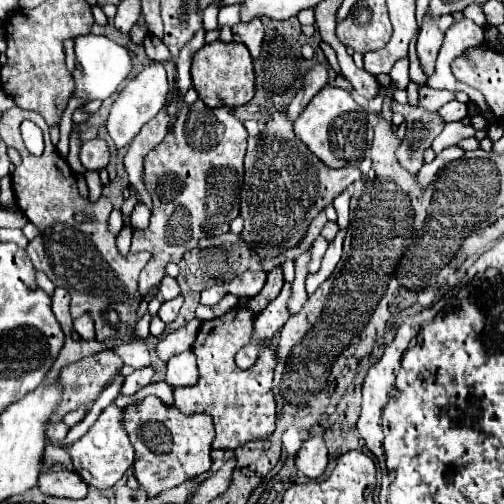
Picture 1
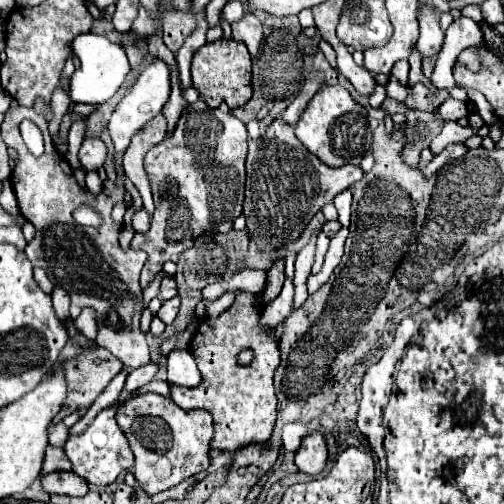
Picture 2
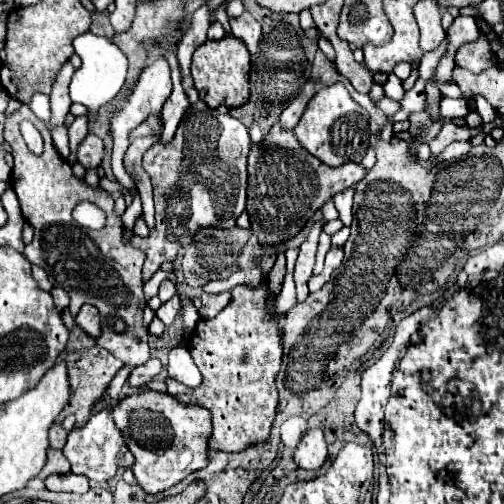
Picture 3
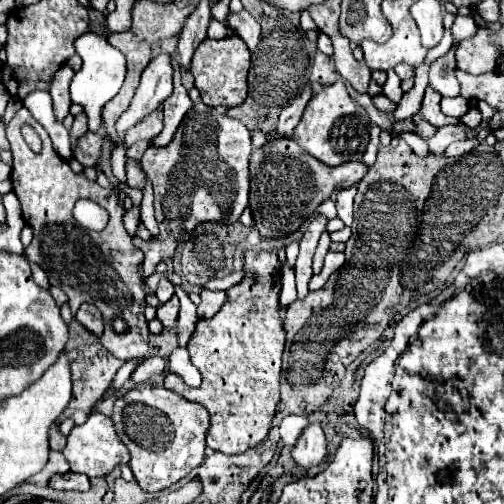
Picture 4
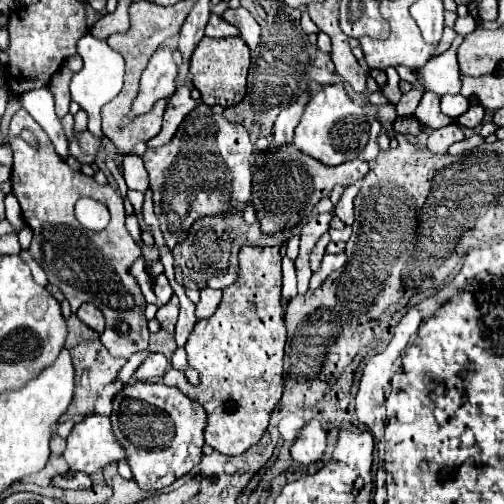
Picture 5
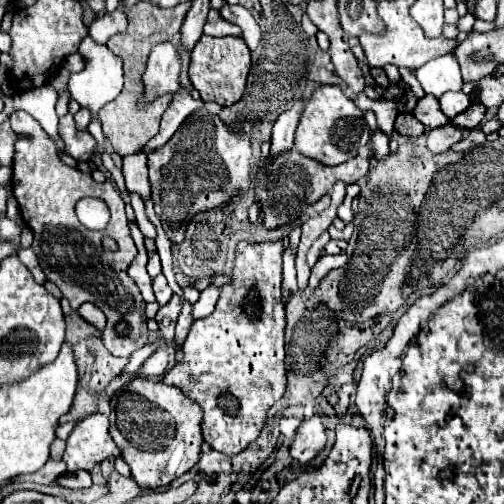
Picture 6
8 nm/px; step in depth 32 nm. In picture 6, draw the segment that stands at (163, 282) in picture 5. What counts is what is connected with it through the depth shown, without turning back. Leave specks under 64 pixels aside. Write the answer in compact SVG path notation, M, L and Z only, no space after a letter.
M158 274L158 276L156 276L154 280L152 280L152 286L154 286L154 294L156 294L156 302L158 302L160 306L168 304L168 300L172 298L172 290L170 290L170 286L168 286L168 282L166 282L164 274Z

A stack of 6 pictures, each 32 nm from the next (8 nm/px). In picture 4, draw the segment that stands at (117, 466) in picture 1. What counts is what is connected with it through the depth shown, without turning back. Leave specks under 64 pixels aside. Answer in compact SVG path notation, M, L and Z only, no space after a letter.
M92 412L84 424L74 426L72 432L68 434L64 458L68 460L72 472L80 472L80 474L86 474L88 478L94 478L94 476L106 476L114 466L128 462L130 454L128 454L126 446L120 442L120 438L116 436L112 420L104 414Z

